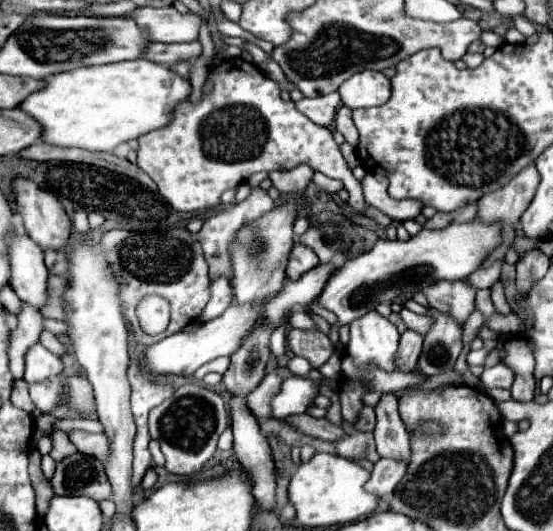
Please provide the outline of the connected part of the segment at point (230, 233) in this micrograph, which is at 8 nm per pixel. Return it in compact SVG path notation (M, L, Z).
M255 187L251 189L251 195L241 201L241 203L235 203L235 205L229 205L227 209L219 211L217 215L209 217L203 225L203 229L197 233L197 241L201 243L203 247L203 253L205 253L205 259L209 263L209 277L217 277L217 275L225 275L227 279L231 279L231 263L229 263L229 257L227 257L227 247L229 243L235 239L235 233L241 225L265 215L267 211L271 211L275 207L273 199L267 195L267 191L263 191L261 187Z

